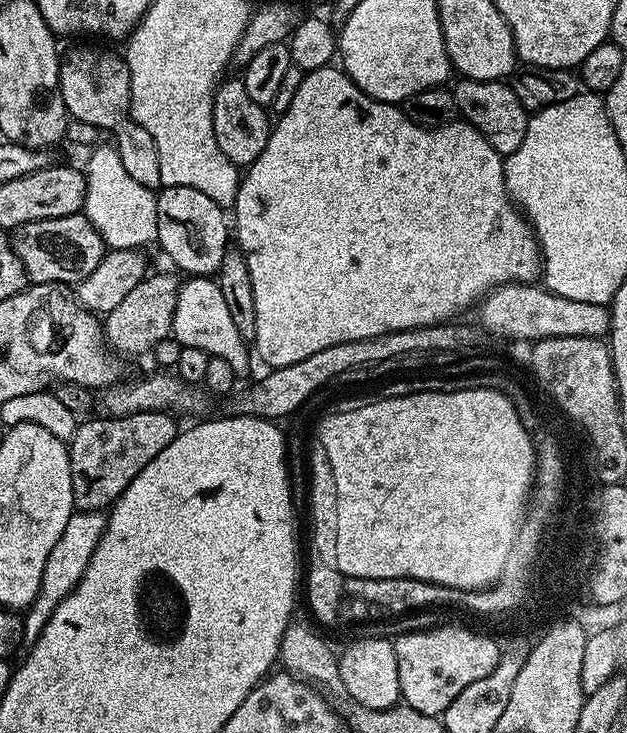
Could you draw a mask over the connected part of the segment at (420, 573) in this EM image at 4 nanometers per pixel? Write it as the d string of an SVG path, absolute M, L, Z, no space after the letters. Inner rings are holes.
M474 388L455 390L454 393L446 392L422 392L414 393L402 397L376 398L373 404L360 404L357 408L348 408L345 412L334 410L329 424L324 424L324 448L329 448L332 456L333 466L338 466L338 480L343 482L341 493L342 505L340 512L340 572L347 578L414 578L415 580L425 580L426 582L441 583L448 587L450 584L484 584L486 578L494 578L499 581L504 576L504 567L507 566L508 544L511 543L511 536L516 528L518 519L518 506L523 500L528 500L530 496L530 479L536 474L537 445L528 433L529 425L519 418L519 412L513 404L511 396L501 392L498 388Z

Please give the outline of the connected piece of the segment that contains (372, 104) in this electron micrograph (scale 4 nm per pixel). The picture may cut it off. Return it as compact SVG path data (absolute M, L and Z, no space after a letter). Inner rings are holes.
M329 66L319 68L305 75L302 86L298 86L298 94L294 94L294 102L290 102L290 106L284 112L279 113L280 120L271 125L268 141L266 142L266 150L262 150L262 154L258 154L258 158L253 164L247 165L246 171L240 178L240 189L236 195L236 203L234 211L236 211L236 220L234 216L234 240L238 243L240 252L243 253L246 266L249 267L250 281L253 286L254 296L254 319L258 321L258 334L254 341L254 352L260 355L260 360L269 369L281 368L282 366L294 366L294 362L302 362L306 358L310 358L310 354L318 354L318 350L326 350L326 346L338 346L338 342L354 342L358 338L374 338L381 336L387 332L397 332L398 330L406 330L407 328L421 328L422 326L430 326L431 324L442 324L451 321L459 312L464 312L468 307L475 305L483 300L484 296L493 288L500 284L506 283L524 283L535 281L542 272L542 257L540 255L540 246L536 242L536 237L525 217L519 208L512 202L512 197L508 195L506 190L506 182L504 181L504 157L498 155L494 150L494 146L490 146L490 142L486 142L486 138L482 138L482 134L478 134L478 130L471 128L469 124L463 122L453 122L444 124L441 128L419 128L414 122L410 122L410 118L406 118L406 114L397 105L383 104L381 100L375 100L365 94L356 83L349 78L345 72L339 67Z

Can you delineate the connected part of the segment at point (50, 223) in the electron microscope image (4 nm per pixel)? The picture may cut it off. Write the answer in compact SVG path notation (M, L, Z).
M82 214L26 222L14 229L10 239L12 249L18 254L18 262L22 262L29 281L34 284L79 285L80 281L94 274L94 266L102 262L106 251L104 239Z

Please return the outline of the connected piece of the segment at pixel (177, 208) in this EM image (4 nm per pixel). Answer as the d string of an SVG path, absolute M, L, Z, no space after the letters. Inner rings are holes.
M169 183L168 188L159 189L156 192L156 239L155 243L172 259L173 269L181 268L188 272L189 277L206 276L215 277L222 266L222 258L230 249L230 220L224 217L225 209L214 198L202 194L194 186L182 186L181 184Z

